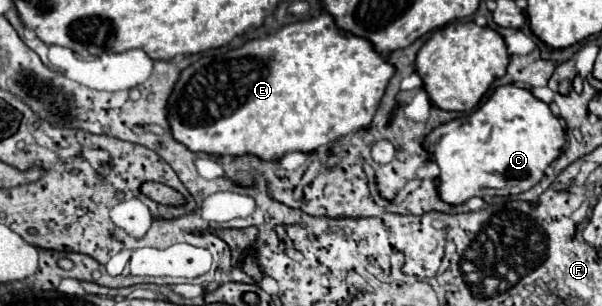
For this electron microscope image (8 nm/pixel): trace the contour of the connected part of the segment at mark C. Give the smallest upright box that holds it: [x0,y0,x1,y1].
[426,85,566,205]

